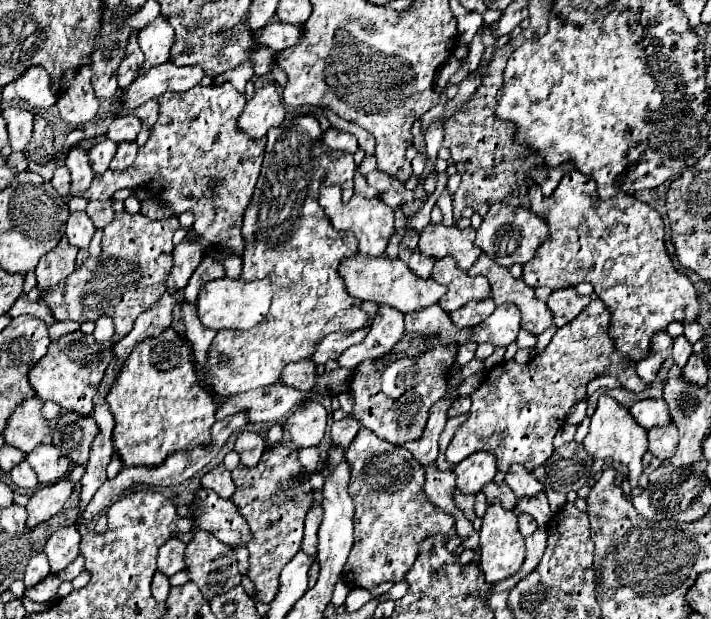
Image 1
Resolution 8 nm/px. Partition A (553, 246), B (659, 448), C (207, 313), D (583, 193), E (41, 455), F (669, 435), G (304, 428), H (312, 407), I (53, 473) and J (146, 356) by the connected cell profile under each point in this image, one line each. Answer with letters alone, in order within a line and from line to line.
A D
B F
C
E I
G H
J

